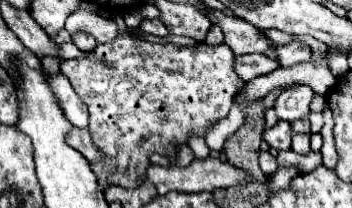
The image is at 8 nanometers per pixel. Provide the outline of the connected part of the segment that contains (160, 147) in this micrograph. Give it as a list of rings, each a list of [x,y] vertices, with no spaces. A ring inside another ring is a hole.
[[[120,18],[118,24],[120,34],[112,42],[98,44],[90,58],[64,60],[60,72],[88,106],[92,140],[106,152],[104,164],[92,164],[102,188],[110,184],[138,188],[150,166],[150,154],[174,154],[188,134],[204,134],[214,120],[228,114],[244,80],[236,74],[236,56],[226,44],[150,44],[130,36]],[[186,80],[196,82],[190,86]]]

